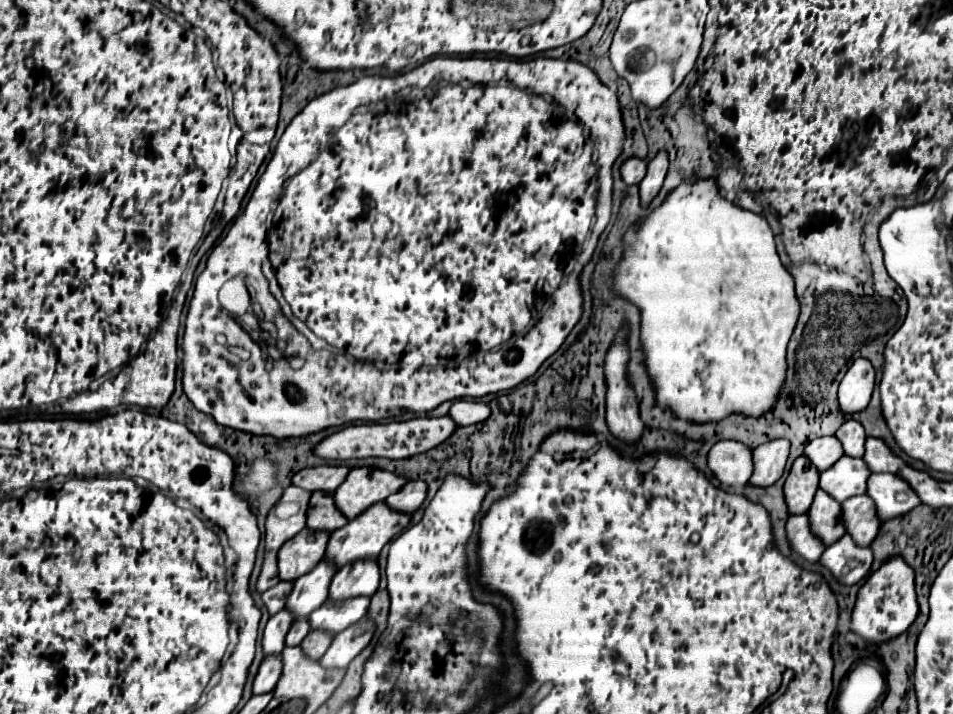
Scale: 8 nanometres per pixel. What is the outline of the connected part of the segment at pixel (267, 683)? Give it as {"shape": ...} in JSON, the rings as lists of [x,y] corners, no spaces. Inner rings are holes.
{"shape":[[[281,653],[279,655],[267,655],[259,667],[257,679],[253,683],[253,695],[269,693],[275,689],[275,683],[279,681],[283,663],[281,663]]]}

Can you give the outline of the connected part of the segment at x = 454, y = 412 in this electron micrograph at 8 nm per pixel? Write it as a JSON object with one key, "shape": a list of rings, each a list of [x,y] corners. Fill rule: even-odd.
{"shape":[[[455,401],[449,415],[465,427],[483,423],[491,415],[491,407],[487,403],[477,403],[477,401]]]}

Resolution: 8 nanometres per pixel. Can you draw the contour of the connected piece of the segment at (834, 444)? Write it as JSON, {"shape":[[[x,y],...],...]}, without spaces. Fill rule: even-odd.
{"shape":[[[831,435],[831,437],[819,437],[819,439],[811,441],[805,447],[805,455],[811,459],[811,463],[815,463],[815,467],[819,471],[825,471],[835,461],[839,461],[845,455],[845,451],[843,451],[839,439]]]}

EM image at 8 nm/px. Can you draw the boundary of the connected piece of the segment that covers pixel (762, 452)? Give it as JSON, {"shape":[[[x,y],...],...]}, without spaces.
{"shape":[[[775,439],[755,447],[755,453],[753,453],[755,471],[751,477],[753,485],[769,487],[777,479],[781,479],[789,457],[789,445],[791,443],[787,443],[787,439]]]}

